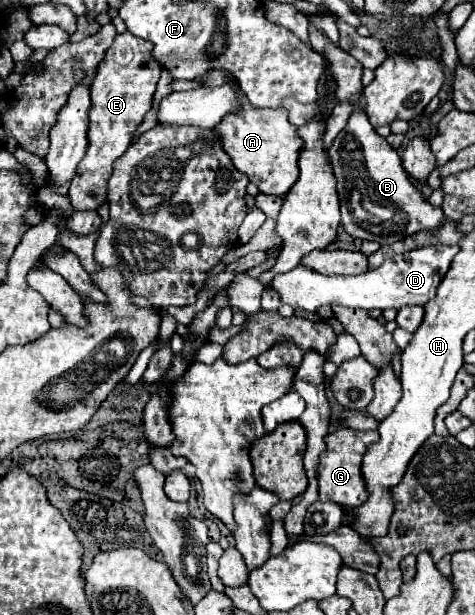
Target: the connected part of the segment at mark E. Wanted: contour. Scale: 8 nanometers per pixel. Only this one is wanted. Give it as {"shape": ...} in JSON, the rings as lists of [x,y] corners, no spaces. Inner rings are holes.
{"shape":[[[131,33],[115,37],[107,49],[105,59],[99,63],[97,77],[91,85],[91,111],[89,111],[89,147],[85,157],[79,161],[77,175],[69,189],[69,199],[75,211],[97,211],[107,203],[107,181],[113,171],[113,163],[133,143],[135,129],[143,123],[145,113],[151,109],[153,93],[159,81],[159,65],[151,59],[151,43]],[[131,51],[131,61],[129,61]]]}

